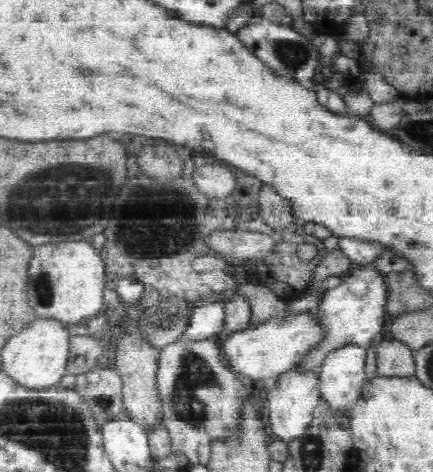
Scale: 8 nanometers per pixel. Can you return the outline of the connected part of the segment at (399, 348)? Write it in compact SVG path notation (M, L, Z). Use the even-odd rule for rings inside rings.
M398 339L385 340L376 347L376 371L383 375L414 376L414 350Z

